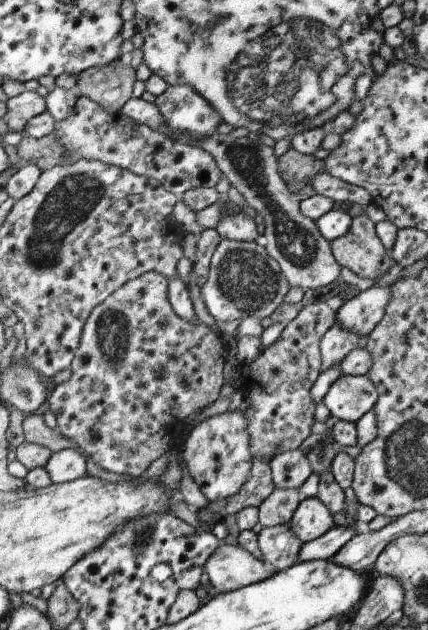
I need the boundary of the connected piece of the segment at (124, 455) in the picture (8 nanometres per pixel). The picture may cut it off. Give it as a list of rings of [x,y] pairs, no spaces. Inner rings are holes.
[[[155,271],[146,272],[145,275],[140,276],[138,279],[130,280],[129,283],[118,288],[105,303],[97,305],[90,312],[90,316],[88,316],[82,328],[78,348],[74,352],[74,359],[71,363],[72,376],[66,382],[56,385],[56,388],[50,394],[50,398],[48,398],[48,406],[50,406],[50,411],[56,417],[58,424],[56,430],[64,438],[74,440],[74,444],[78,444],[84,450],[85,456],[92,458],[98,466],[102,466],[108,472],[140,478],[140,474],[150,466],[148,464],[150,460],[155,461],[158,456],[168,453],[168,448],[172,444],[172,436],[174,436],[176,430],[179,430],[178,426],[183,426],[182,422],[192,412],[195,413],[196,410],[200,410],[204,406],[211,406],[212,402],[216,402],[218,394],[220,394],[220,388],[224,384],[222,368],[224,368],[224,362],[228,359],[224,358],[224,356],[228,356],[230,352],[224,350],[224,342],[220,340],[220,334],[214,334],[208,326],[204,326],[198,319],[190,322],[177,316],[172,302],[169,301],[169,284],[169,278],[164,277],[161,273]]]

